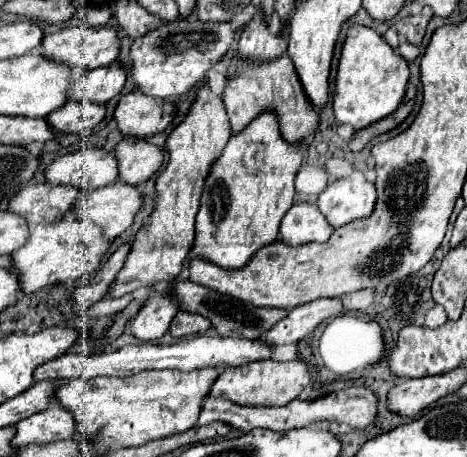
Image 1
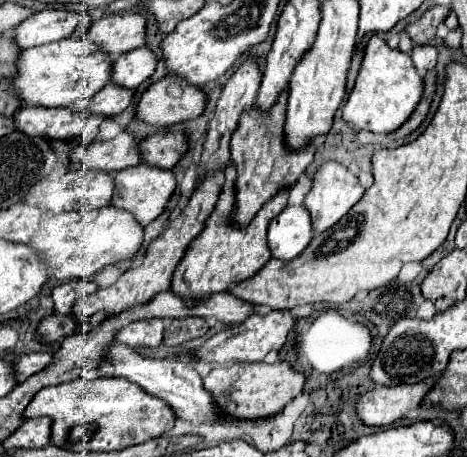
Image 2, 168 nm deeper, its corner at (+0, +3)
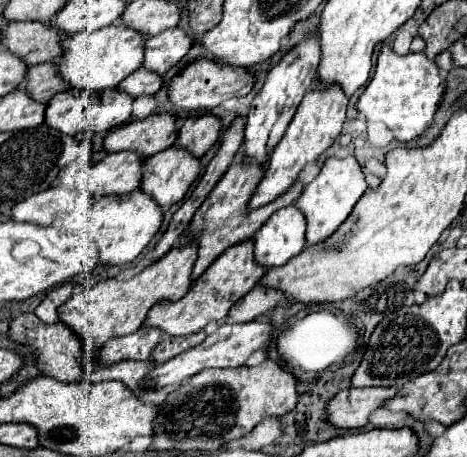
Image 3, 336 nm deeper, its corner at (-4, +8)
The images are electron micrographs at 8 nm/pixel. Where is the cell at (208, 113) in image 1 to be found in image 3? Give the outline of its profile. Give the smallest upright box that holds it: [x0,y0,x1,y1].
[59,244,197,358]

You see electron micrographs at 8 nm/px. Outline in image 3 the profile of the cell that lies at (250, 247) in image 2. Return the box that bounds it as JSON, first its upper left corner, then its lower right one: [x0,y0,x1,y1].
[141,240,265,336]

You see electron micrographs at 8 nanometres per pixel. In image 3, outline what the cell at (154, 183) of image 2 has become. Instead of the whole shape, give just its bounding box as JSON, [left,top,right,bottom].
[141,146,201,210]

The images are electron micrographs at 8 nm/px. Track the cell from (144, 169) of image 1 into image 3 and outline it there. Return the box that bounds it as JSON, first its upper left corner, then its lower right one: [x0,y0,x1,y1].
[177,114,221,156]

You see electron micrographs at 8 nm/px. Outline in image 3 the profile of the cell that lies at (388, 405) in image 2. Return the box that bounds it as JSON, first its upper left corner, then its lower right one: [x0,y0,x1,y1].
[327,388,395,428]

